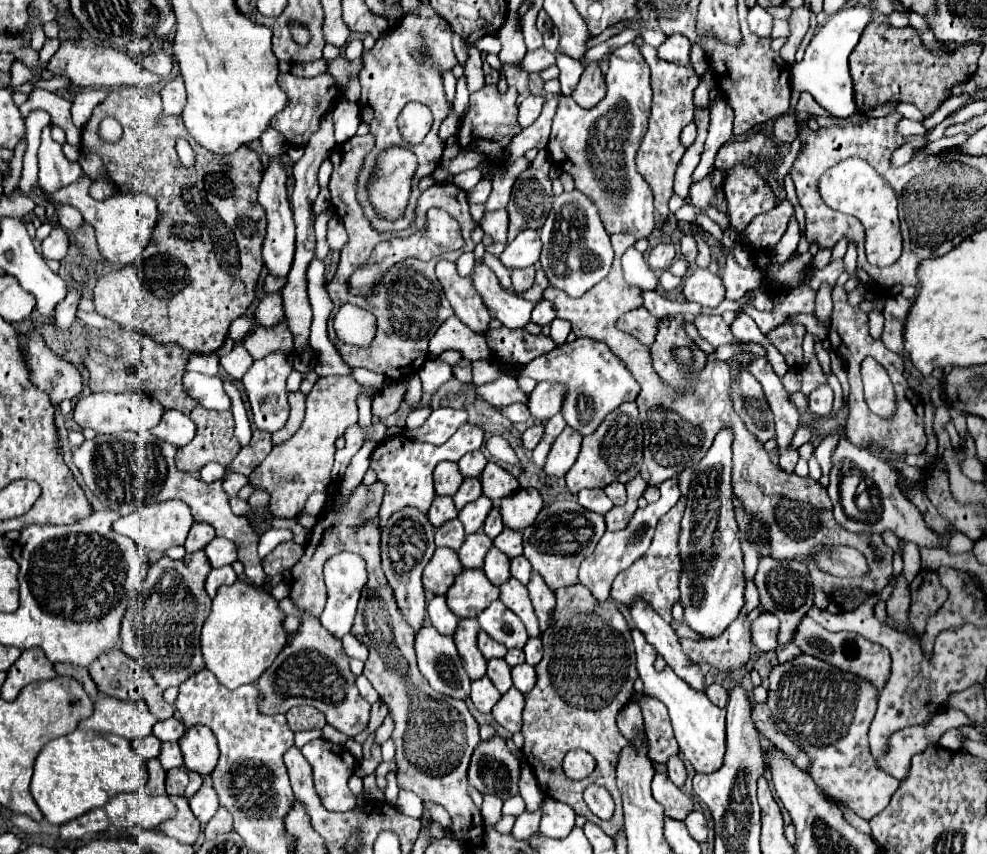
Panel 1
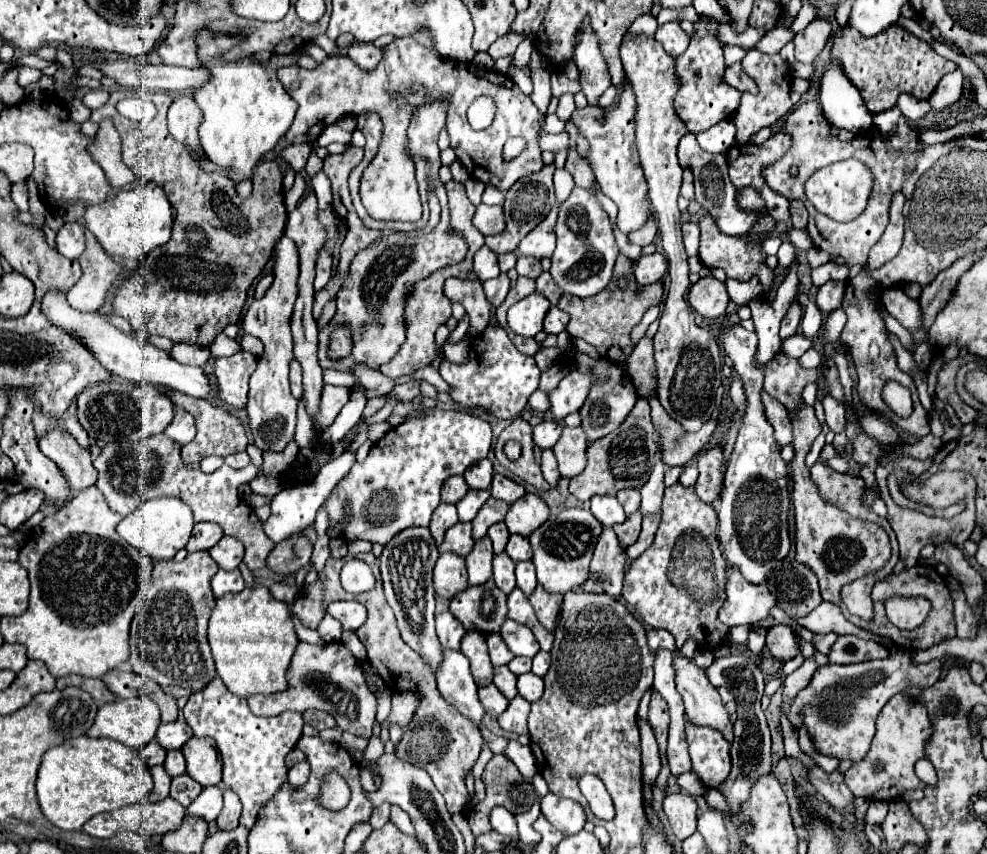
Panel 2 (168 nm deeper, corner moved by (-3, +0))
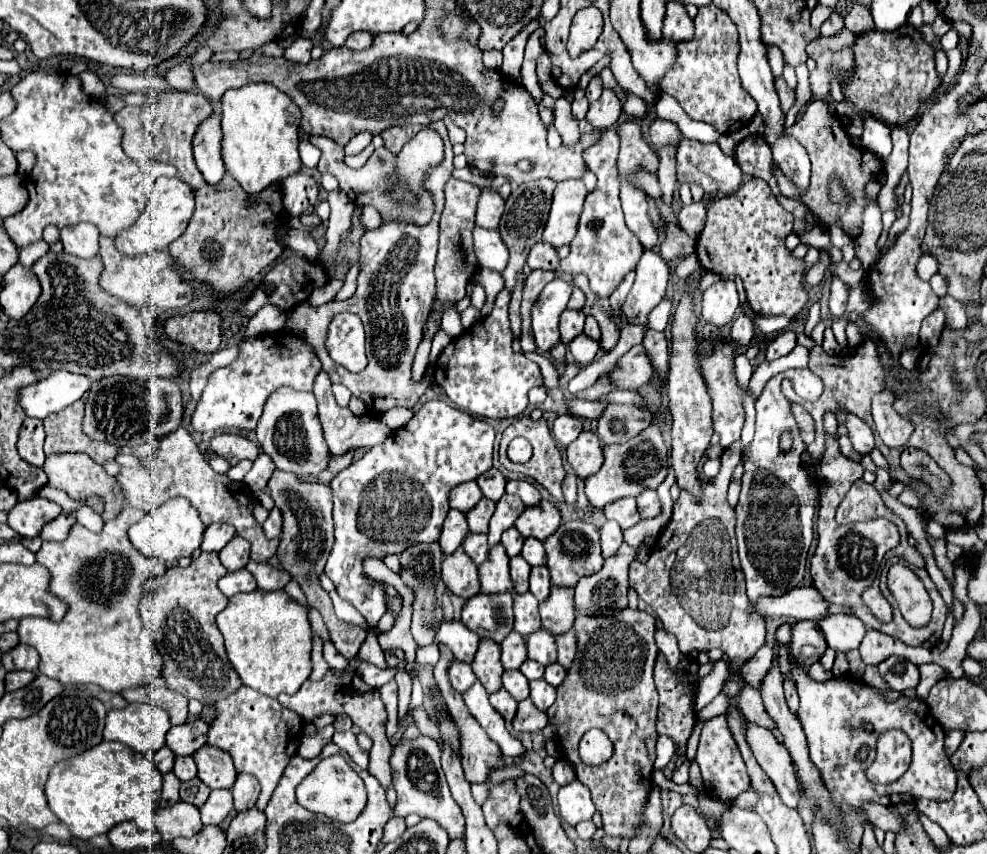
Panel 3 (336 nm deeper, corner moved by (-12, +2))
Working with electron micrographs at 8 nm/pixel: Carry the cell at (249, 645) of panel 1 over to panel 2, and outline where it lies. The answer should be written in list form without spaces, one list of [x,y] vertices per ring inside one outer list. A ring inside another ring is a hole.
[[[266,586],[244,588],[238,594],[224,594],[216,600],[210,616],[208,642],[216,662],[216,672],[236,696],[272,694],[286,688],[286,668],[298,646],[288,604],[276,600]]]

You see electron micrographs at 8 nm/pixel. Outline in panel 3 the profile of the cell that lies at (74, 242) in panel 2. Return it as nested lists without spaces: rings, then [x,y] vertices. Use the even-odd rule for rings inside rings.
[[[73,224],[61,230],[61,242],[67,254],[77,258],[93,258],[99,254],[99,232],[93,224]]]

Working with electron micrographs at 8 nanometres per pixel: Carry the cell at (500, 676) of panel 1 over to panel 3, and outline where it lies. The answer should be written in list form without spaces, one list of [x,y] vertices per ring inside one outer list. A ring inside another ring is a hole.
[[[507,670],[507,672],[503,672],[503,688],[509,690],[509,694],[517,702],[529,698],[529,680],[519,670]]]

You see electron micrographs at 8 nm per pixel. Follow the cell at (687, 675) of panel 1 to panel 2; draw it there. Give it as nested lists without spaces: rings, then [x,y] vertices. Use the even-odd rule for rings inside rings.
[[[680,648],[672,652],[676,670],[676,690],[684,698],[688,718],[696,720],[700,726],[712,726],[720,730],[728,742],[732,742],[732,722],[724,710],[716,688],[708,682],[706,670],[696,666],[694,658],[682,656]]]

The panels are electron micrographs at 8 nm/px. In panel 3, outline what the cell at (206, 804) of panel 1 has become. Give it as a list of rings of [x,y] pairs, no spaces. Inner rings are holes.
[[[211,790],[207,802],[199,808],[203,824],[215,824],[219,826],[227,814],[233,808],[233,796],[231,790]]]

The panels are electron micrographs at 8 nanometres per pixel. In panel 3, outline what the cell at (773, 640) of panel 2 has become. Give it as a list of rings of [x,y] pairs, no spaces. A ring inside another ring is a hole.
[[[797,622],[793,626],[793,638],[789,650],[797,664],[809,668],[825,654],[827,642],[821,628],[815,622]]]

